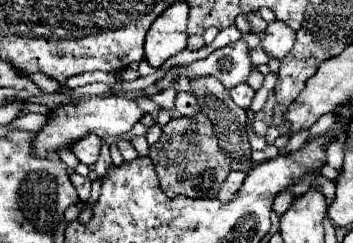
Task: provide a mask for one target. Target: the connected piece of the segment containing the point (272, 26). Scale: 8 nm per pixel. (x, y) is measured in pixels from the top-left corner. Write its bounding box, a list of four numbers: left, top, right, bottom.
[262,21,296,57]

